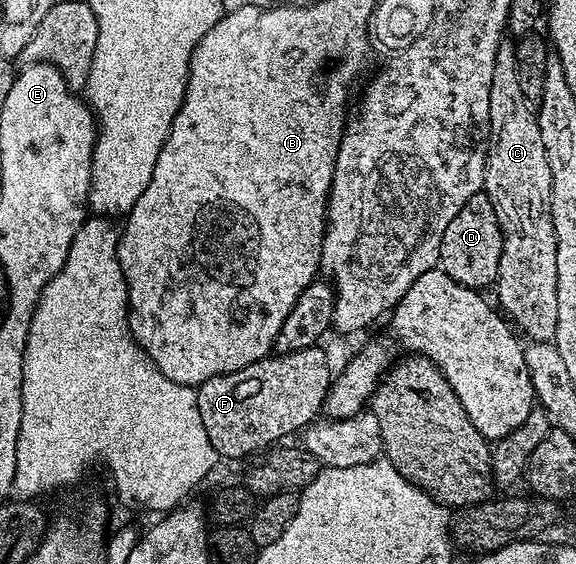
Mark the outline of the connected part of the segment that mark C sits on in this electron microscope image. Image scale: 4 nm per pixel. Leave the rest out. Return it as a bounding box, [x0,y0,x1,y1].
[484,38,556,342]

